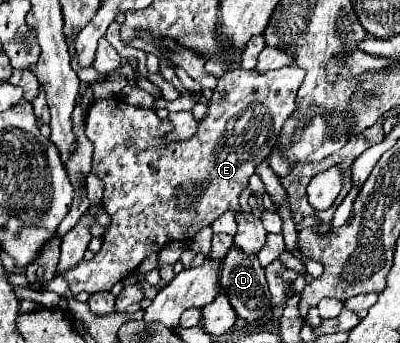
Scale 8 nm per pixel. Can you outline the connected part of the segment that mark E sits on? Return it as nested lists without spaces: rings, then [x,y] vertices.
[[[285,66],[279,70],[269,70],[259,74],[255,70],[227,70],[209,100],[209,110],[199,122],[193,138],[183,142],[165,142],[163,136],[170,132],[167,119],[160,119],[155,110],[137,108],[117,98],[95,100],[85,118],[85,134],[93,142],[93,170],[105,182],[103,208],[111,216],[107,234],[103,236],[103,246],[93,260],[81,260],[71,270],[63,272],[73,292],[101,292],[111,290],[113,284],[135,272],[143,258],[151,252],[159,252],[171,240],[189,240],[201,228],[211,226],[225,212],[239,210],[239,194],[247,188],[249,176],[255,172],[257,164],[263,162],[271,148],[277,144],[279,132],[295,110],[295,96],[303,82],[305,72],[297,66]]]

